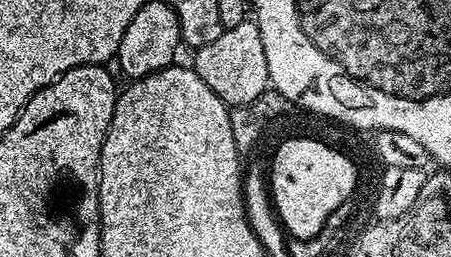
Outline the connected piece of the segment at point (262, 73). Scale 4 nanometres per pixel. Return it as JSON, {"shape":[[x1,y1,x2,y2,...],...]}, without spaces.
{"shape":[[244,21,241,25,226,28,217,41,209,41,209,45,198,48,194,55,193,70,228,108,256,104,264,98,271,78,269,65,265,65,265,45,261,45,261,33,254,21]]}

